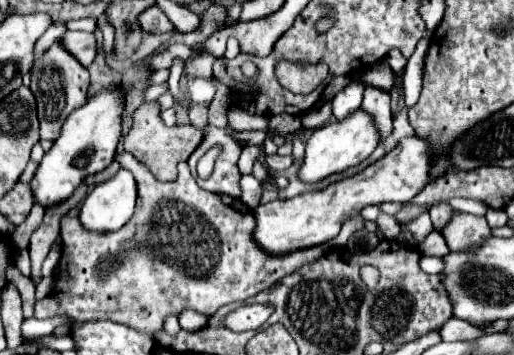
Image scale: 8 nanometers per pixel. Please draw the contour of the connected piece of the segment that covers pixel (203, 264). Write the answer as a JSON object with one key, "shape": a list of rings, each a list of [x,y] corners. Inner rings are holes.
{"shape":[[[121,152],[117,156],[117,162],[123,168],[131,170],[137,180],[139,198],[137,198],[133,218],[113,234],[85,232],[85,228],[81,228],[79,216],[65,216],[61,220],[63,254],[55,270],[57,276],[55,292],[35,302],[35,314],[33,314],[35,318],[67,314],[73,322],[113,320],[131,326],[135,330],[153,334],[157,330],[163,330],[163,320],[169,314],[179,314],[181,310],[191,308],[203,316],[211,316],[223,304],[243,302],[267,290],[279,278],[295,272],[299,266],[317,260],[329,250],[345,248],[347,240],[355,232],[363,230],[365,226],[365,220],[361,216],[353,216],[349,218],[349,222],[343,224],[341,232],[337,234],[337,238],[333,238],[333,242],[329,240],[325,244],[307,248],[303,252],[289,252],[289,256],[265,256],[265,252],[261,252],[257,244],[253,244],[253,228],[255,228],[253,210],[237,198],[217,196],[199,188],[185,162],[179,164],[179,178],[175,182],[159,182],[149,172],[149,168],[145,168],[145,164],[141,164],[129,152]]]}

